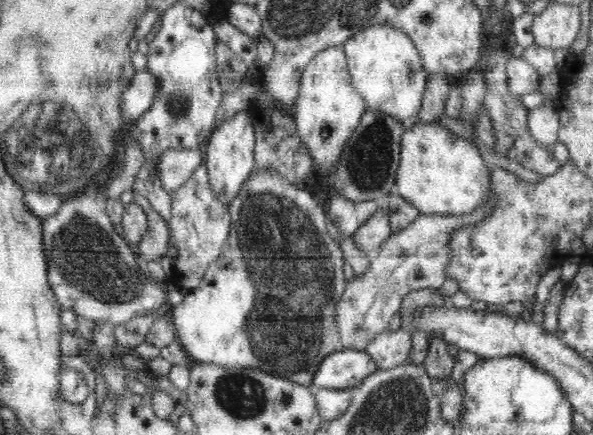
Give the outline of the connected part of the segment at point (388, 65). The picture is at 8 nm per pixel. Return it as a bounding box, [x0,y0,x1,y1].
[342,25,429,122]

